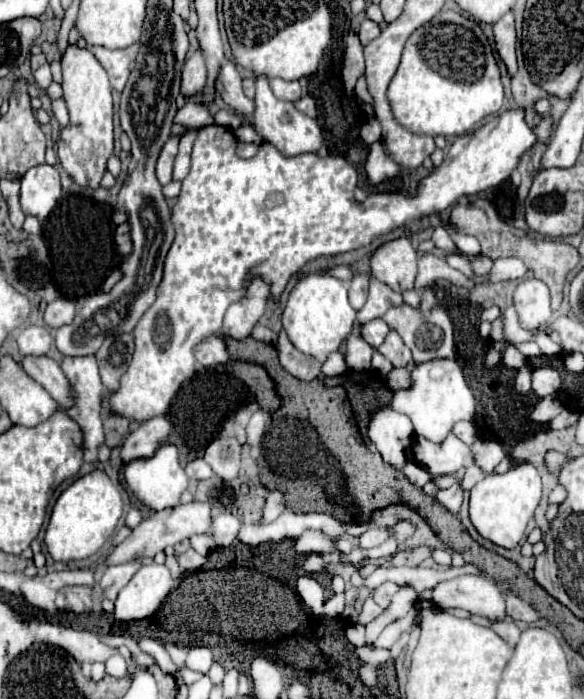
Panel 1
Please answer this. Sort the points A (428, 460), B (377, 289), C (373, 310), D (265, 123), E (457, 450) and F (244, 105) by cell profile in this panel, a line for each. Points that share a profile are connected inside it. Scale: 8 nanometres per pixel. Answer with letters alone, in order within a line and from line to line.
A E
B C
D
F

